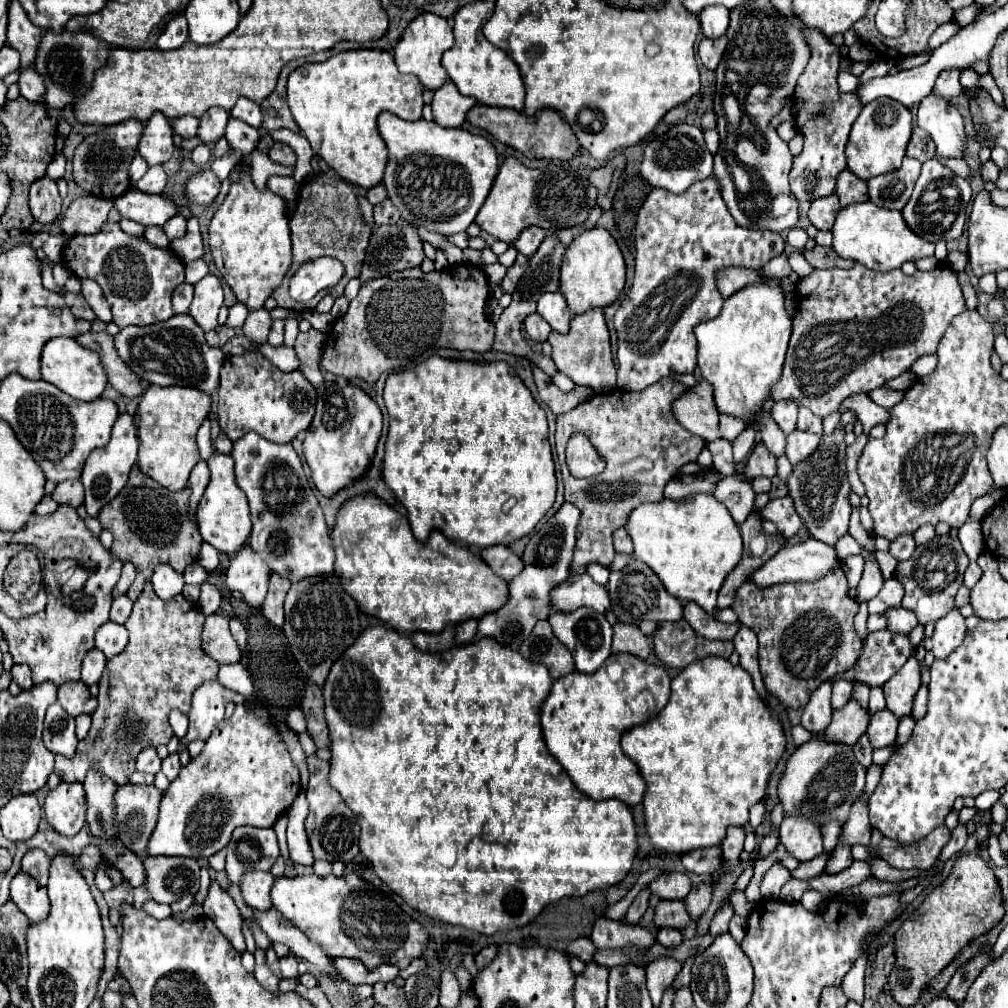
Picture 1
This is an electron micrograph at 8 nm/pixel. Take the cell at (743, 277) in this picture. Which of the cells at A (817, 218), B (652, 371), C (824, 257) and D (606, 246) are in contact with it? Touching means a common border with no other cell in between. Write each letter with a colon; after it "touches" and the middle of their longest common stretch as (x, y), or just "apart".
A: apart
B: touches (725, 269)
C: apart
D: apart

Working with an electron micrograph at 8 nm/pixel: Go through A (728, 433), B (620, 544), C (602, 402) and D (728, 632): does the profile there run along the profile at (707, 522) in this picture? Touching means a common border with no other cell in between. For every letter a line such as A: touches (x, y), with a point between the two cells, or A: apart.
A: apart
B: touches (630, 540)
C: touches (640, 504)
D: touches (700, 606)

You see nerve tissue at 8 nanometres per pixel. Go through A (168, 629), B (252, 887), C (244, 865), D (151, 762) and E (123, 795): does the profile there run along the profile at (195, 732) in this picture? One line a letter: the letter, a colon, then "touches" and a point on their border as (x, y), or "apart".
A: touches (195, 689)
B: apart
C: apart
D: apart
E: apart

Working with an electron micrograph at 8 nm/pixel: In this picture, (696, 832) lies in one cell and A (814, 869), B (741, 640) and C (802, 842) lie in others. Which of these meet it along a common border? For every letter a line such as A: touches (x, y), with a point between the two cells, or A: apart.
A: apart
B: touches (753, 684)
C: apart

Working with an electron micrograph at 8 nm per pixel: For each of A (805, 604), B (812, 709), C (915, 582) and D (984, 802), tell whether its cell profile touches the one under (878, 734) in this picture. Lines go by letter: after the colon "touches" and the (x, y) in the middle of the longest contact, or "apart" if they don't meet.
A: apart
B: apart
C: apart
D: apart

